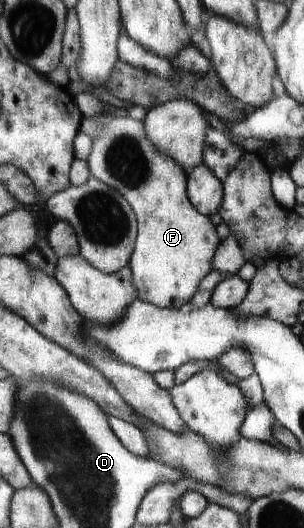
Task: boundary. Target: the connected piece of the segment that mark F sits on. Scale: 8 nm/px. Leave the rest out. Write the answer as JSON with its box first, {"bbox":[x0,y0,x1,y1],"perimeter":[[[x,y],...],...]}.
{"bbox":[87,114,220,308],"perimeter":[[[104,114],[104,129],[92,140],[87,162],[92,177],[105,182],[121,194],[121,197],[136,211],[137,240],[132,260],[133,279],[139,290],[139,299],[160,308],[176,308],[189,304],[201,281],[213,271],[213,258],[220,243],[216,229],[208,216],[198,213],[189,198],[188,177],[171,157],[162,153],[151,142],[144,121],[132,117],[115,117]]]}

